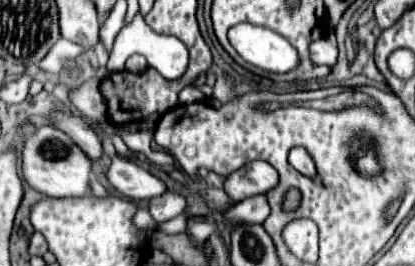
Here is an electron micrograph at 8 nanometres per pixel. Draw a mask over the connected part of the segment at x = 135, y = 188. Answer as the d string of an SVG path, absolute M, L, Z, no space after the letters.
M115 155L115 161L111 163L107 177L111 187L119 195L135 201L145 201L163 195L167 191L167 185L157 175L153 175L149 169L141 167L139 163L123 159L119 155Z

